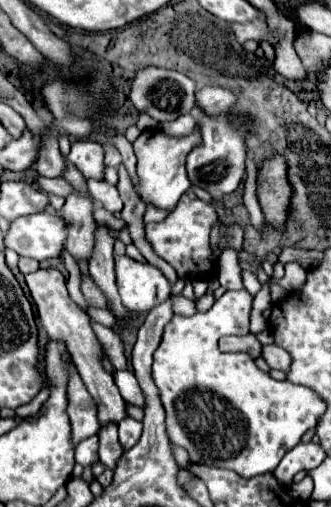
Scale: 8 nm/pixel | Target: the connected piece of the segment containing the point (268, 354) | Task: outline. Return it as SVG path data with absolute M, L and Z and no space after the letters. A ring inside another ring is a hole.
M271 344L271 346L263 346L263 358L265 362L275 368L275 370L283 370L287 372L289 370L289 364L291 364L291 356L289 352L285 352L283 348Z

